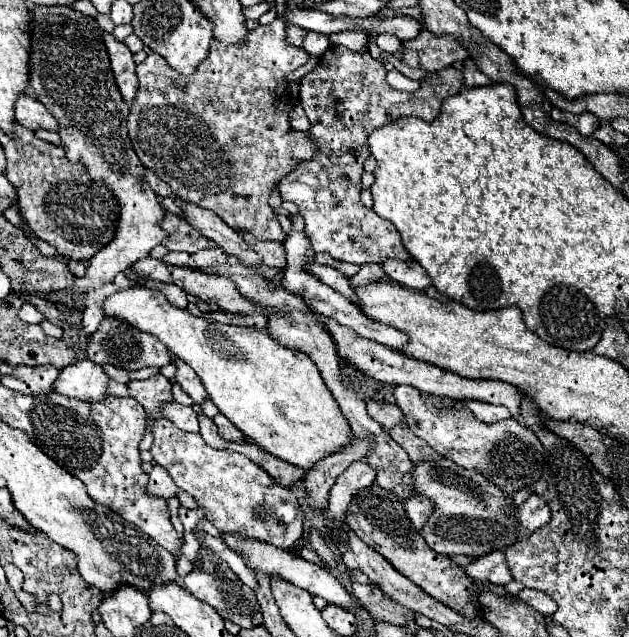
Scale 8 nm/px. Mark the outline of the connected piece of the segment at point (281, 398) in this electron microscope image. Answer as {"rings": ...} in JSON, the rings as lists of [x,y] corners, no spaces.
{"rings":[[[147,286],[111,294],[103,302],[103,310],[105,316],[109,318],[123,320],[141,332],[149,332],[157,336],[169,348],[171,354],[175,354],[179,360],[183,360],[187,366],[195,370],[195,374],[203,382],[205,390],[209,392],[209,398],[219,408],[219,412],[225,414],[249,440],[257,442],[269,454],[309,470],[321,458],[337,452],[343,444],[351,440],[349,422],[341,414],[333,394],[329,394],[329,388],[325,386],[313,360],[299,350],[289,350],[279,346],[267,332],[241,328],[241,326],[227,326],[215,320],[201,320],[193,316],[189,310],[181,310],[173,306],[161,290]]]}

